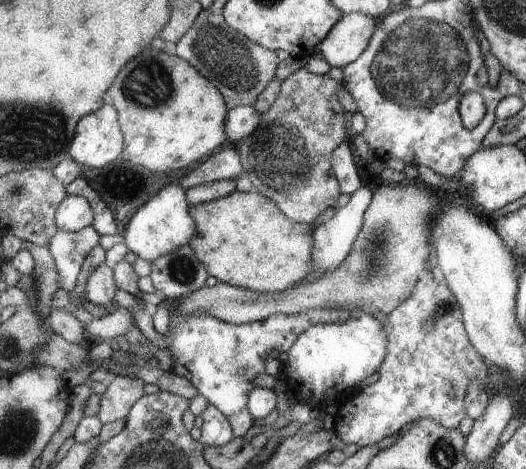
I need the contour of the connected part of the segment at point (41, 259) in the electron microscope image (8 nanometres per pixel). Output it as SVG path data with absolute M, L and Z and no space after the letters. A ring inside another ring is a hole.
M23 242L23 249L26 249L35 262L35 274L37 278L37 296L39 302L35 310L48 319L51 313L51 304L53 304L53 295L59 290L59 278L55 270L53 256L47 247L39 247L31 242Z

